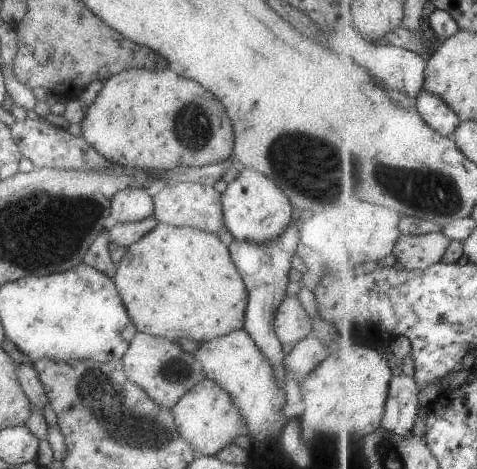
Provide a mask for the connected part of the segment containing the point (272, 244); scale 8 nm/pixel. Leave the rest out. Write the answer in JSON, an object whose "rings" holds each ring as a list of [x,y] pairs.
{"rings":[[[295,222],[289,223],[285,230],[275,238],[269,239],[266,243],[252,243],[238,241],[233,238],[228,246],[228,251],[241,275],[247,293],[247,304],[244,312],[243,329],[251,337],[255,346],[267,359],[271,367],[275,382],[283,389],[285,386],[284,354],[281,352],[281,343],[274,331],[274,314],[285,297],[285,286],[287,286],[287,272],[291,270],[291,256],[293,256],[299,243],[298,228]]]}

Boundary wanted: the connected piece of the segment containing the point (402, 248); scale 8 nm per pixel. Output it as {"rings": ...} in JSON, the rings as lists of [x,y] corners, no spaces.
{"rings":[[[443,233],[402,234],[393,255],[407,270],[426,269],[442,260],[451,243]]]}

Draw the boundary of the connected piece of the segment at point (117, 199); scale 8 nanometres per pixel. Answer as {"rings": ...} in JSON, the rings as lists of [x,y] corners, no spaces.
{"rings":[[[145,189],[117,191],[110,202],[111,223],[134,223],[153,214],[152,197]]]}

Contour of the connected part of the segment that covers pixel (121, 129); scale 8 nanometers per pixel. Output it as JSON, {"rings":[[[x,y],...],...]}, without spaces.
{"rings":[[[127,69],[104,80],[79,123],[82,137],[109,164],[149,172],[200,167],[232,156],[232,124],[221,102],[171,69]]]}

